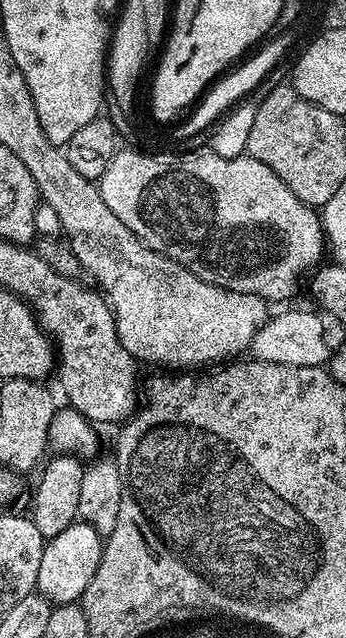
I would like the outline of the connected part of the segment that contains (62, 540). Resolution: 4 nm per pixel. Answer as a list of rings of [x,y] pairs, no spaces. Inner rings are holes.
[[[79,520],[64,528],[60,536],[49,539],[43,546],[46,547],[43,548],[36,567],[37,593],[51,604],[77,603],[84,588],[88,588],[88,580],[96,576],[96,568],[100,564],[104,549],[103,537],[89,523]]]

